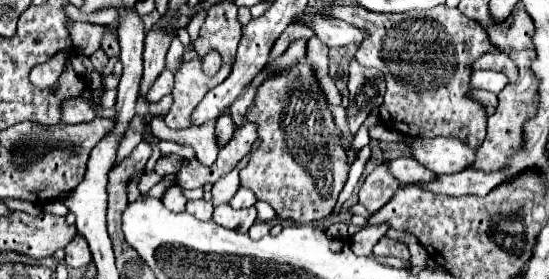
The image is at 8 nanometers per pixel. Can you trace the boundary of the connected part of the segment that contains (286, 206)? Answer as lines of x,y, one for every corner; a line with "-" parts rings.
300,62
292,66
284,76
266,80
258,88
254,108
248,114
248,120
258,124
260,146
252,154
248,166
240,170
240,186
252,190
258,200
268,202
276,210
276,216
282,220
308,224
326,218
332,212
338,194
342,192
342,186
348,176
348,166
346,166
344,146
336,136
338,130
332,122
332,112
326,104
322,90
318,88
312,68
306,62

